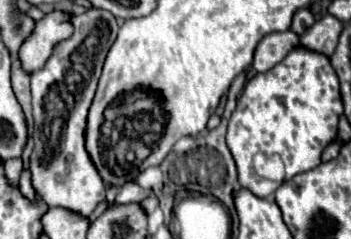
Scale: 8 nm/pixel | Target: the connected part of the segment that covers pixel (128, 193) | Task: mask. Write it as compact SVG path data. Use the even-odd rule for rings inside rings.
M124 185L122 189L120 189L120 193L116 195L116 199L114 199L114 205L126 205L126 203L140 203L140 201L144 201L146 197L150 195L150 191L148 189L142 189L142 187L138 187L138 185Z

